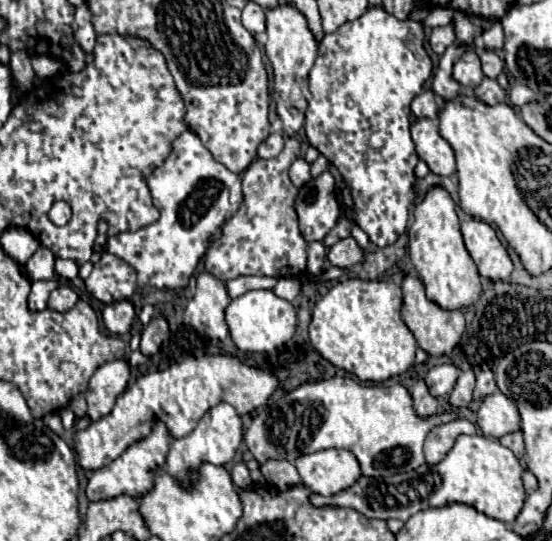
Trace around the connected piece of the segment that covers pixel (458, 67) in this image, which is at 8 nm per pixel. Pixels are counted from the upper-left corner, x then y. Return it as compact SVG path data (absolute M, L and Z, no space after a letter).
M467 50L467 52L453 64L451 76L453 76L455 82L459 82L461 86L467 86L467 88L475 88L475 86L483 80L481 62L479 62L479 56L475 54L475 50Z

